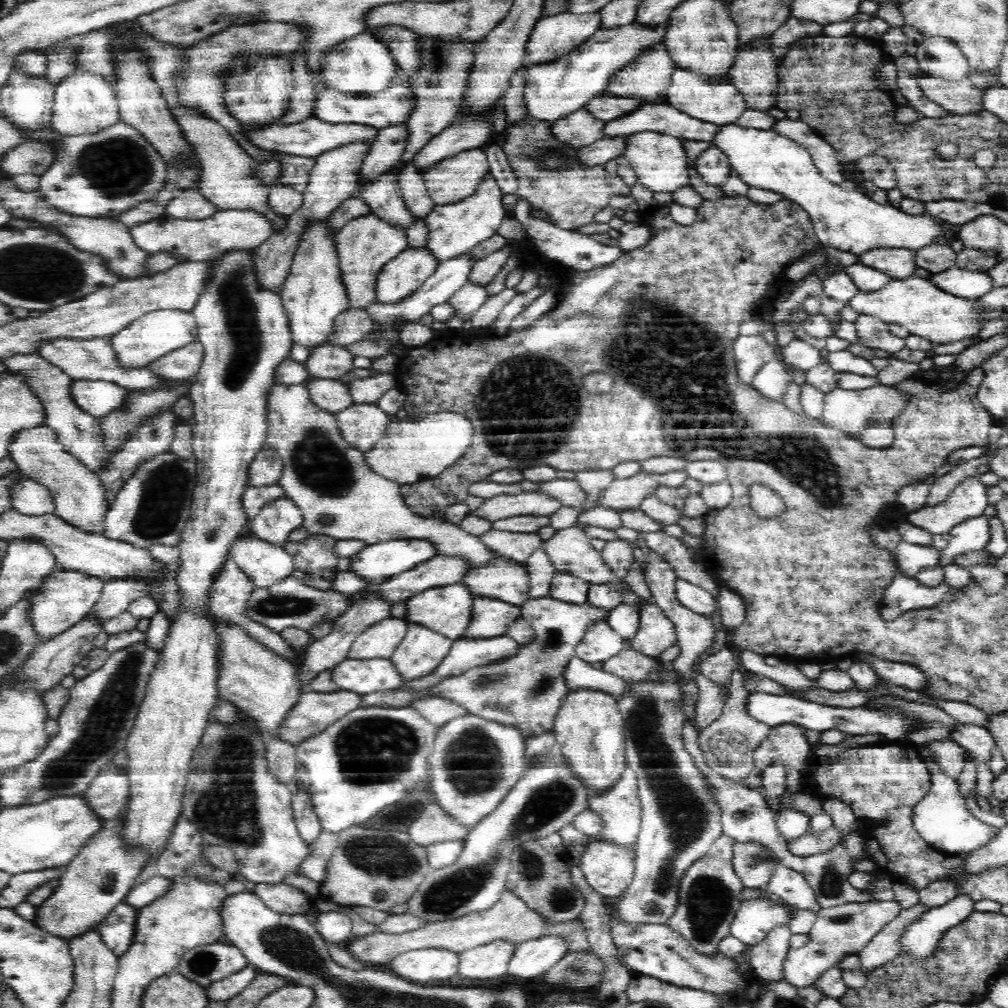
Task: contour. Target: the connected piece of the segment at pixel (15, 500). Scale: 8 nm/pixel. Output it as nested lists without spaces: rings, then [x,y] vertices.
[[[30,478],[10,488],[11,508],[28,516],[56,514],[54,497],[47,486]]]

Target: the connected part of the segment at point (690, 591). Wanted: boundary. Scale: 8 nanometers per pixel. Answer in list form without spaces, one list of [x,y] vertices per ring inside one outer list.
[[[677,578],[675,582],[676,599],[683,608],[699,616],[710,617],[716,610],[716,599],[712,593],[706,591],[701,586],[696,586],[682,578]]]

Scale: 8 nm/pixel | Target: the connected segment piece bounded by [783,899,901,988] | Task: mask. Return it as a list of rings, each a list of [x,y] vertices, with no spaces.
[[[898,899],[846,902],[834,907],[821,907],[808,933],[808,944],[787,951],[783,967],[785,981],[798,988],[814,986],[828,968],[838,966],[845,957],[860,953],[884,926],[897,918],[900,911]]]

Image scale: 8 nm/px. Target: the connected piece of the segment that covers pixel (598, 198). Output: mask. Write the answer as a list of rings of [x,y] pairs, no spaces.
[[[526,117],[519,123],[508,123],[504,136],[495,136],[494,144],[497,144],[507,156],[509,165],[518,177],[517,195],[520,199],[527,200],[532,205],[532,210],[542,211],[550,224],[560,229],[575,231],[592,222],[594,216],[602,209],[609,206],[610,198],[613,196],[631,196],[631,187],[626,185],[618,174],[608,173],[604,164],[596,166],[581,166],[575,154],[579,148],[571,148],[567,144],[556,140],[549,133],[552,122],[542,122],[532,117]]]

